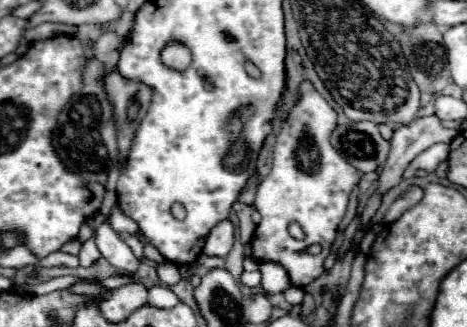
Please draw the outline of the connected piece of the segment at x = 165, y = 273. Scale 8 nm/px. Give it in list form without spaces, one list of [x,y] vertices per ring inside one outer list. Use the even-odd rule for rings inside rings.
[[[165,262],[165,264],[159,264],[157,268],[157,274],[161,278],[163,284],[177,284],[181,280],[181,274],[179,274],[179,268],[171,262]]]

